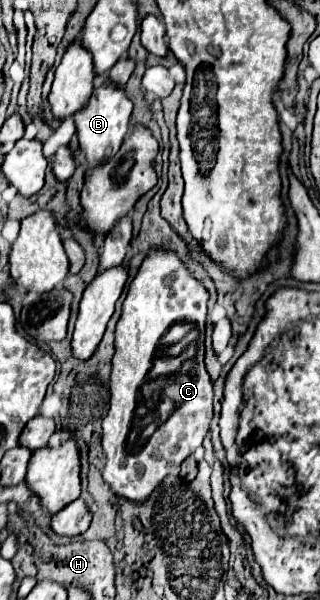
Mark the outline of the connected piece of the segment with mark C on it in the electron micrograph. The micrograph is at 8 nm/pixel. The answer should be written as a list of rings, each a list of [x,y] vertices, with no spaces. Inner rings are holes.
[[[149,248],[137,276],[129,284],[127,298],[122,305],[121,318],[115,326],[115,354],[113,354],[113,372],[111,372],[111,400],[109,412],[103,418],[103,452],[105,468],[103,480],[109,484],[113,494],[127,498],[131,502],[143,504],[149,500],[149,494],[161,486],[161,482],[189,458],[209,434],[209,424],[213,418],[213,384],[205,368],[205,320],[207,320],[207,288],[191,274],[173,274],[165,270],[161,260],[173,260],[187,266],[175,250],[169,248]],[[177,322],[191,324],[189,330],[195,330],[199,324],[199,340],[181,340],[179,344],[169,346],[169,372],[155,376],[153,366],[157,360],[157,350],[161,348],[163,334]]]

